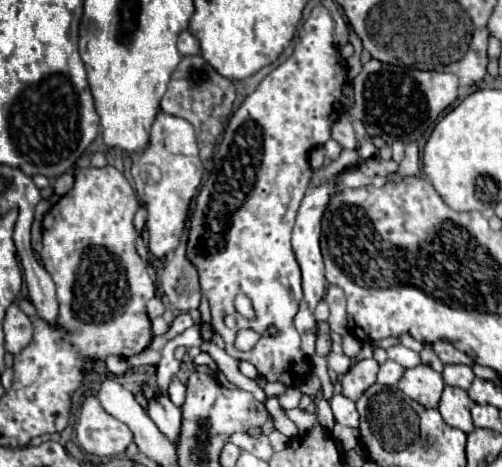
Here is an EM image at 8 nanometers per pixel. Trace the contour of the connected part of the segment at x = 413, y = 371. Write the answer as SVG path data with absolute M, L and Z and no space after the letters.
M416 366L406 370L406 374L402 376L402 380L398 382L398 388L414 398L418 404L426 406L426 408L438 408L440 404L440 396L444 390L444 380L442 374L438 374L436 370L430 370L430 366Z

